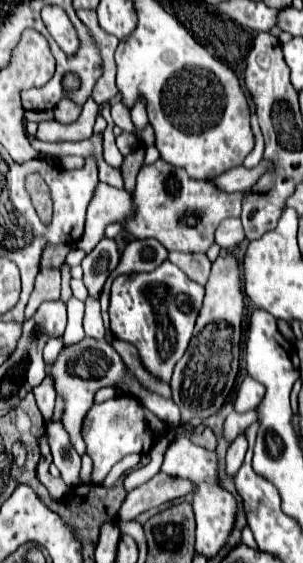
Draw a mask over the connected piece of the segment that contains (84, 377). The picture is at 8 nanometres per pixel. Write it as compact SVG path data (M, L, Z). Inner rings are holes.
M85 337L77 345L71 345L71 347L63 349L59 353L57 361L55 361L55 367L49 367L47 371L55 377L55 389L57 389L57 393L61 393L65 397L65 413L63 413L61 423L69 431L69 437L71 437L71 441L73 441L73 445L75 445L75 449L77 449L79 455L85 455L85 451L87 451L87 445L85 445L83 435L81 435L83 419L85 419L87 411L91 409L91 399L93 399L95 391L101 389L101 387L117 387L121 393L131 393L149 411L153 411L157 417L161 417L169 425L181 425L181 413L179 413L179 407L175 405L175 401L167 399L167 397L161 397L159 393L153 393L147 387L143 387L135 379L135 375L129 373L129 369L123 365L123 361L117 355L117 351L105 339L97 341L97 339ZM103 363L108 363L109 368L101 369L101 367L107 367Z

